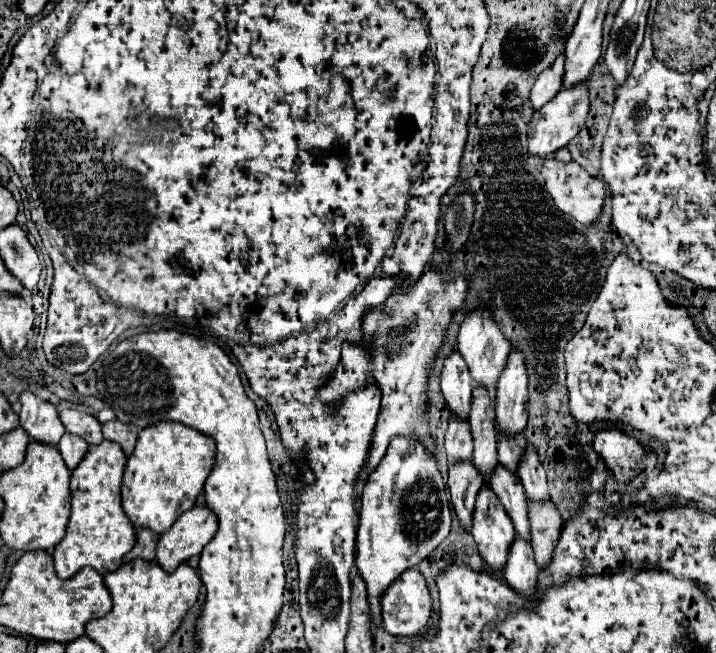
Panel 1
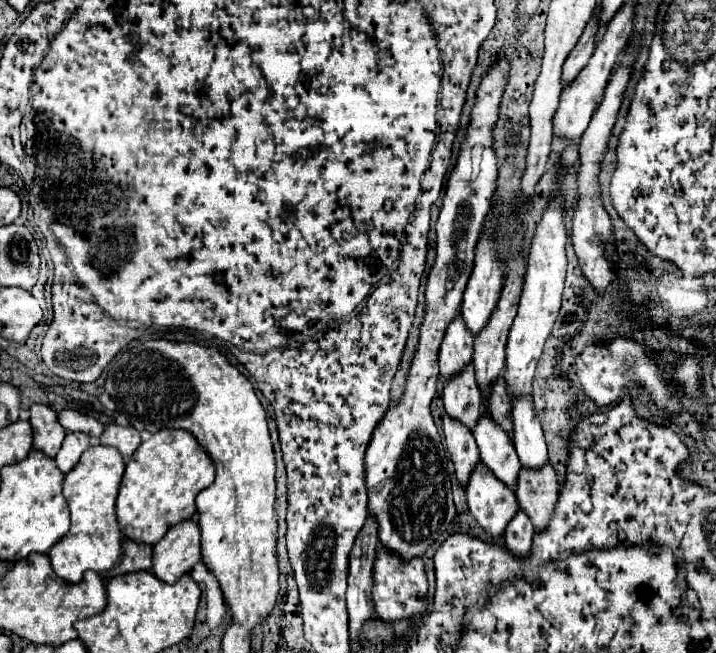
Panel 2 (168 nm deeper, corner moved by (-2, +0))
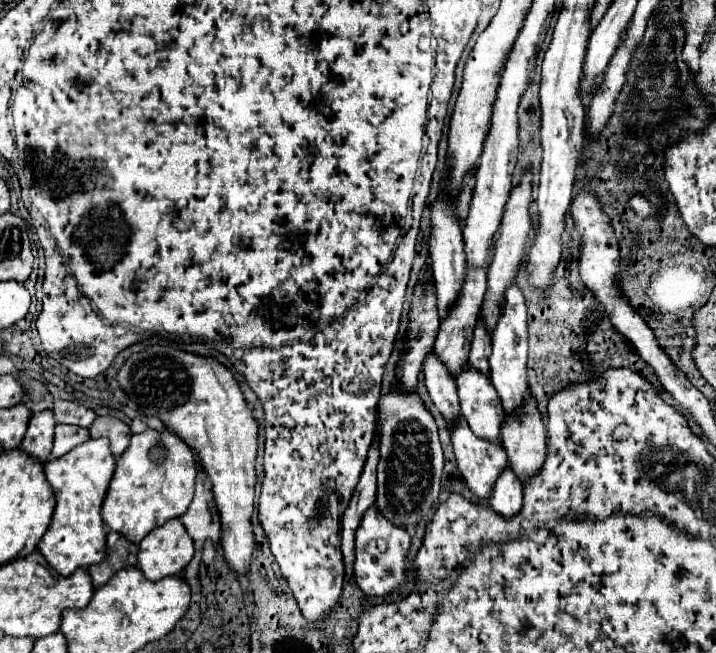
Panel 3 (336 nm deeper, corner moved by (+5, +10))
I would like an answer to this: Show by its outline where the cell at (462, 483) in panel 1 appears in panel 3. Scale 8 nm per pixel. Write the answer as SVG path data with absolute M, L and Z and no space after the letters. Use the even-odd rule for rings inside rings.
M428 354L422 370L426 376L426 388L430 392L434 406L440 410L440 414L444 416L448 426L452 428L460 418L456 382L450 378L448 370L444 370L444 364L440 364L440 360L436 360L434 354Z

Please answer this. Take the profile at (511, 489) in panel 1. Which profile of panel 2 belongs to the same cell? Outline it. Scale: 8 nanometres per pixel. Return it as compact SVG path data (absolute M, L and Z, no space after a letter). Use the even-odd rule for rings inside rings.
M479 416L473 436L479 446L481 460L495 472L499 480L503 480L511 490L517 488L517 474L521 470L517 452L513 448L513 440L507 436L507 432L501 432L491 416Z

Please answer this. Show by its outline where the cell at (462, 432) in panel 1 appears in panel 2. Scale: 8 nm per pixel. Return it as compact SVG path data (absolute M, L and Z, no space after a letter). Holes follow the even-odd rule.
M471 364L463 368L459 376L443 380L443 402L449 416L461 420L469 430L473 430L475 420L479 420L481 414L481 396Z

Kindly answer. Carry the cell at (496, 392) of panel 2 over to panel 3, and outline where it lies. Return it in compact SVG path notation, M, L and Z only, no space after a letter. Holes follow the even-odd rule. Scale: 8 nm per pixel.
M480 322L476 324L474 330L474 340L472 340L472 350L470 350L470 366L476 368L482 376L490 376L488 374L488 354L492 352L490 346L490 338L488 334L484 334L484 328L480 326Z

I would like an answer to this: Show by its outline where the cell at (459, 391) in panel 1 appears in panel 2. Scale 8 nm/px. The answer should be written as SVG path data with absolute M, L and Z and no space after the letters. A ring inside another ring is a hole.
M459 314L459 320L447 328L447 338L443 338L443 344L439 348L439 370L443 378L451 378L457 372L461 372L473 356L473 336L467 332L463 324L463 316Z

